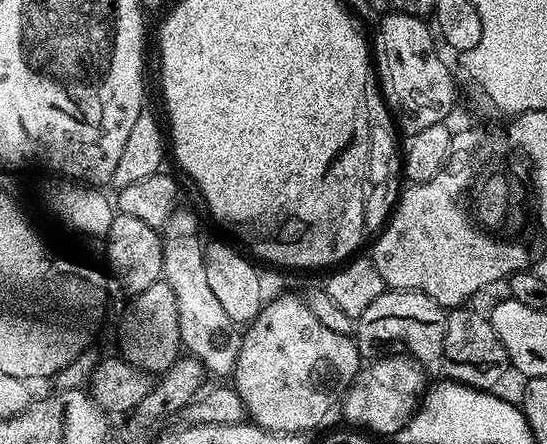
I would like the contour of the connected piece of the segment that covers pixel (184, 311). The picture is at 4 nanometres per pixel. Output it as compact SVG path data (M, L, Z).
M177 208L161 228L163 240L163 276L162 281L173 288L177 298L177 324L182 349L192 358L201 360L208 375L215 374L219 380L227 380L235 373L237 356L241 352L240 327L229 320L225 307L217 301L205 276L205 256L203 247L205 238L199 235L199 222L191 210Z

